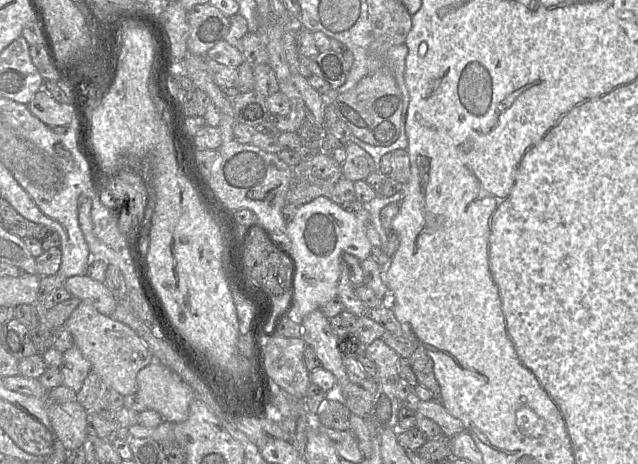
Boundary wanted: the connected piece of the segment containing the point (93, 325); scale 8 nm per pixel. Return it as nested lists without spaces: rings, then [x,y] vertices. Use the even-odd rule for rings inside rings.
[[[81,301],[63,327],[70,332],[74,345],[91,364],[91,370],[99,375],[109,389],[122,396],[137,392],[137,374],[153,361],[153,356],[132,328],[100,313],[88,301]]]

